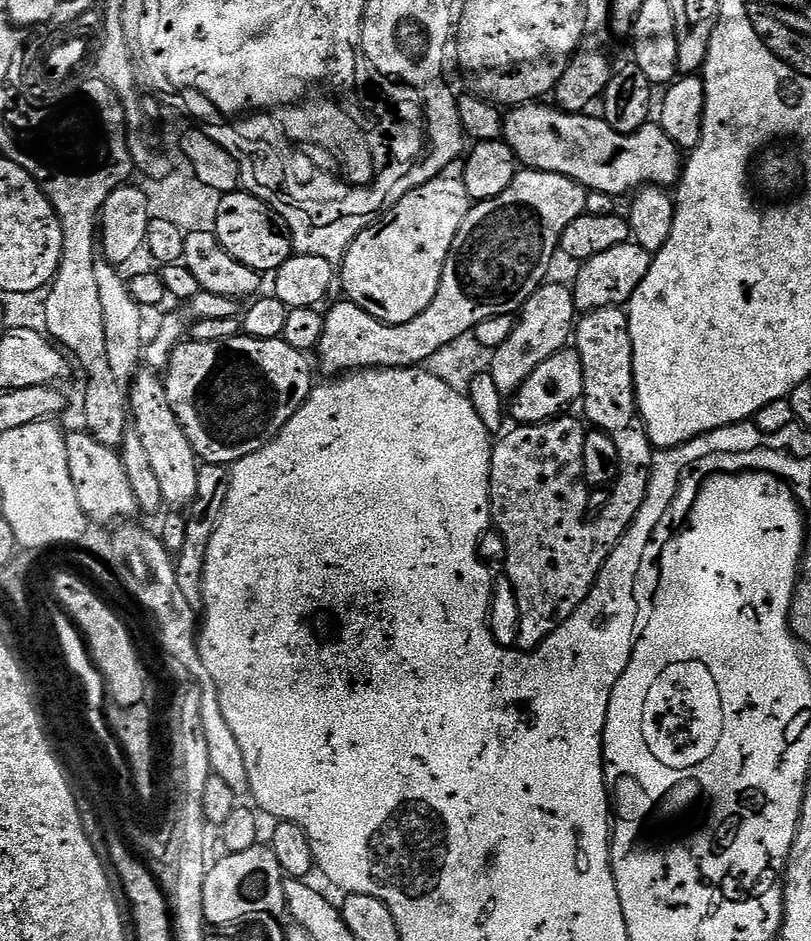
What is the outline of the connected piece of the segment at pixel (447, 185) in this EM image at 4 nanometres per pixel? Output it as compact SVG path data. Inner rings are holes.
M457 162L446 166L446 170L442 170L434 178L430 178L430 182L426 182L422 186L410 189L405 196L399 197L391 205L388 211L379 217L375 222L369 223L358 234L358 238L354 238L354 242L349 246L348 253L344 256L344 263L338 268L338 284L344 287L343 295L351 300L353 304L357 304L362 310L366 310L366 314L370 314L374 318L378 318L384 324L401 324L402 322L410 322L410 318L418 318L418 314L422 314L422 310L426 310L426 306L430 306L430 302L434 302L434 298L438 294L438 286L442 282L442 270L444 263L449 254L452 253L454 246L454 238L458 234L458 230L462 226L462 222L466 218L468 209L472 207L474 201L468 196L466 190L466 182L464 181L463 163Z

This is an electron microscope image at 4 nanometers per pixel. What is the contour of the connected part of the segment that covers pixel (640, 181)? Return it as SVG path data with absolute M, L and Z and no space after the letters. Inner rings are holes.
M548 102L517 104L503 113L504 143L514 150L517 161L525 169L533 168L539 172L562 174L574 182L578 182L589 192L601 192L613 198L627 197L633 190L645 186L655 186L665 190L671 189L682 175L682 152L674 141L669 138L659 123L649 122L630 135L616 132L599 115L582 112L564 112Z

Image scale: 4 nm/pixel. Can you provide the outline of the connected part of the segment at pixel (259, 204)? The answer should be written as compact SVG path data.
M243 190L223 193L214 221L214 231L227 252L234 254L238 262L261 274L275 273L282 262L294 254L288 225L281 216L269 204Z

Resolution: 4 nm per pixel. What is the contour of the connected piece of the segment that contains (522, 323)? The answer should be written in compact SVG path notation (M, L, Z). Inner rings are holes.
M545 282L540 285L529 300L524 304L518 313L518 319L510 338L502 342L492 353L492 365L490 371L494 378L494 383L498 385L498 390L506 398L518 391L522 382L546 362L554 354L558 354L562 349L569 347L574 336L574 325L578 320L578 309L576 300L572 296L572 288L563 288L560 284Z

